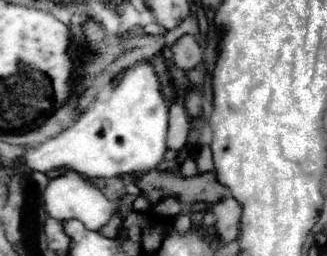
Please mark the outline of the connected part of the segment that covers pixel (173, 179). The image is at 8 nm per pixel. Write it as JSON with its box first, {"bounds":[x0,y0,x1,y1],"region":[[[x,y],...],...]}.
{"bounds":[136,171,224,205],"region":[[[152,171],[136,179],[146,199],[156,205],[166,197],[176,197],[180,203],[216,203],[224,195],[224,187],[216,181],[216,173],[204,173],[196,177],[182,177],[180,173]]]}

